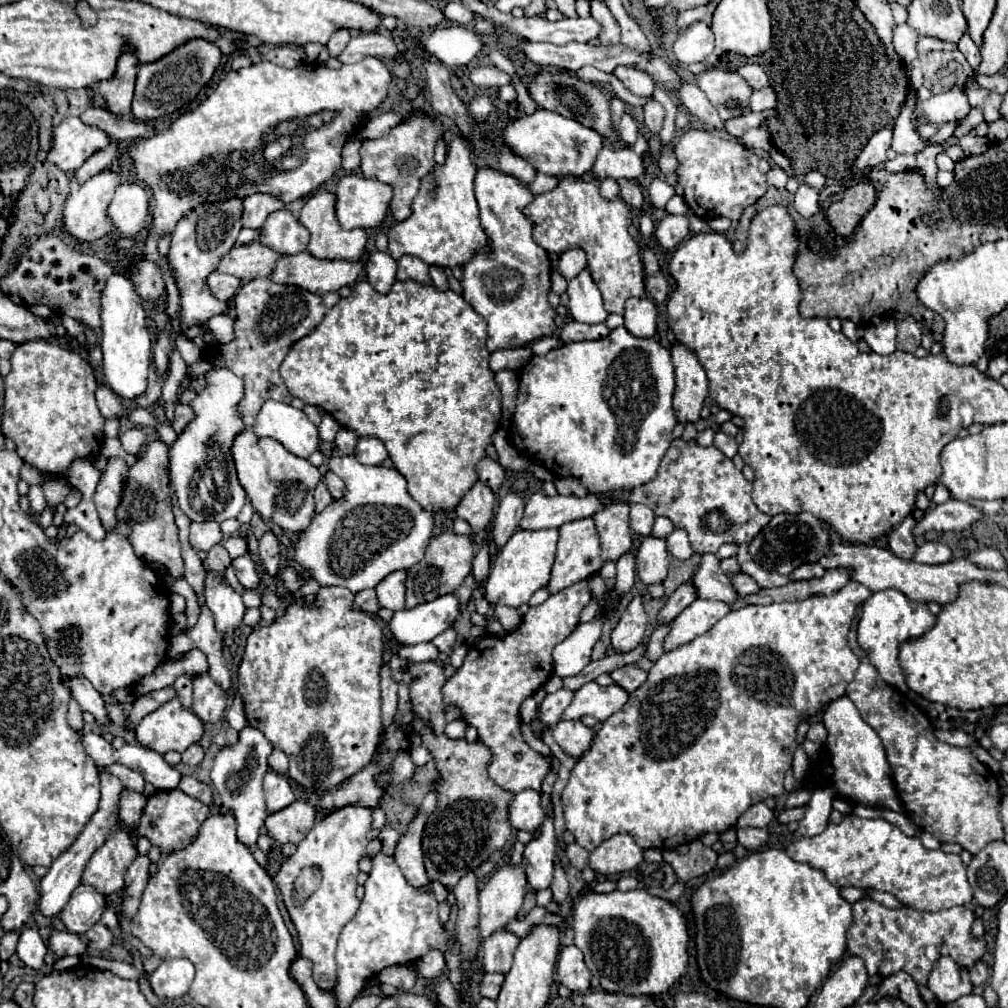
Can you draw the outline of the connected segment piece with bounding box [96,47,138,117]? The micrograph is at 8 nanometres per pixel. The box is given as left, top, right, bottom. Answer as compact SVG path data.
M126 47L118 59L118 69L116 69L114 79L98 83L96 91L104 97L106 109L116 117L130 115L130 101L134 95L136 71L138 71L138 61L132 49Z

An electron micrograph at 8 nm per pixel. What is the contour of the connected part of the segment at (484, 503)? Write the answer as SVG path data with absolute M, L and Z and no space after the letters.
M478 481L456 507L456 517L470 523L472 533L482 533L490 527L494 507L496 507L494 493L484 483Z

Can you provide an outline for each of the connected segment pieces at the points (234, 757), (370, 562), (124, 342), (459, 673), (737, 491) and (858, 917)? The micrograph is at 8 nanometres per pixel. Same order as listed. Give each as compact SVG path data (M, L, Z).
M246 725L240 731L240 739L234 747L224 747L216 759L214 767L210 773L210 779L220 793L222 805L228 807L238 823L236 827L236 837L244 845L256 845L260 837L260 829L268 817L266 803L264 803L264 793L262 793L262 777L268 771L268 755L272 753L272 743L260 733L258 729Z
M340 455L330 457L328 469L334 471L346 485L346 493L342 499L326 505L322 513L318 513L308 529L300 531L300 539L294 549L294 571L300 579L314 579L320 587L346 587L354 595L376 587L388 573L410 569L416 565L430 543L434 529L434 515L424 511L406 491L406 479L394 467L366 467L358 463L354 457Z
M112 275L102 291L102 353L104 365L102 373L112 391L134 401L146 393L148 371L152 363L152 341L146 329L146 315L142 309L142 299L134 293L132 281L124 275Z
M586 581L574 583L548 597L542 605L528 609L516 631L504 637L484 635L474 643L464 665L456 669L442 689L446 705L458 705L462 709L462 719L476 727L480 741L490 747L494 759L488 765L488 775L502 789L512 793L520 793L524 789L540 791L542 779L548 773L548 761L524 743L518 709L526 697L552 677L552 649L576 629L578 615L588 603L590 593Z
M674 439L666 457L662 459L658 477L638 489L630 491L628 503L644 503L656 515L668 517L674 527L688 533L690 545L696 555L716 553L722 543L750 543L760 529L770 521L770 515L758 511L750 497L752 483L744 479L722 451L700 447L694 439Z
M860 899L852 905L852 925L846 933L848 953L864 959L870 975L888 977L900 969L912 975L916 983L926 983L932 965L942 955L950 955L958 965L972 967L986 951L984 939L972 939L970 927L974 913L968 907L950 907L936 913L912 907L888 909L872 899Z

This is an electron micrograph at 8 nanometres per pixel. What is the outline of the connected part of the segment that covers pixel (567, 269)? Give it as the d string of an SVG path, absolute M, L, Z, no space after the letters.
M574 247L566 253L560 255L560 263L558 263L558 273L570 281L572 277L580 275L580 271L586 267L586 253L580 247Z

